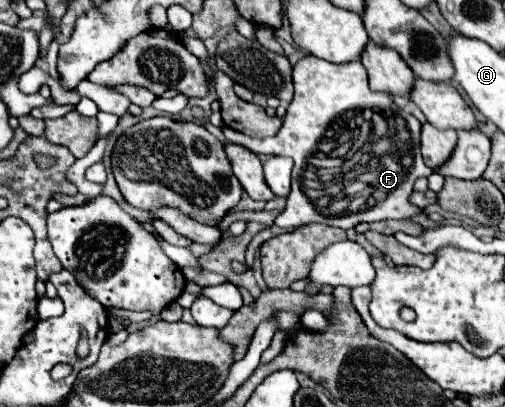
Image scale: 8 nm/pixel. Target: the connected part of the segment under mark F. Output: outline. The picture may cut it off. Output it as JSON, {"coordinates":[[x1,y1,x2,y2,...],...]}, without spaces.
{"coordinates":[[306,55,292,67,294,99,288,105,284,123,274,137,248,139,230,127,222,127,228,141,248,147,254,153,292,157,294,175,292,191,286,201,286,209,276,217,276,225,282,229,294,229,308,223,324,223,340,229,352,229,362,221,380,221,382,217,408,219,420,215,422,209,410,203,410,193,418,177,432,175,432,169,424,165,420,153,420,121,392,105,388,93,374,93,368,87,368,75,360,61,336,65,312,55]]}

